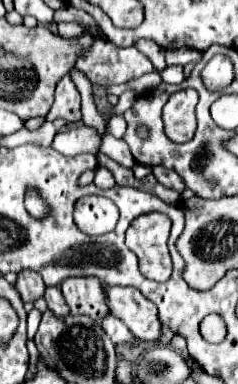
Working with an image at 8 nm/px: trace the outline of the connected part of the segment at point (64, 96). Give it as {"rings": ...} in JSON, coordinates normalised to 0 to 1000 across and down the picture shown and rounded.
{"rings":[[[273,195],[239,216],[231,268],[223,268],[214,289],[197,294],[197,315],[223,315],[239,305],[256,305],[290,320],[340,315],[340,253],[332,253],[332,237],[324,237],[324,227],[290,195]]]}

